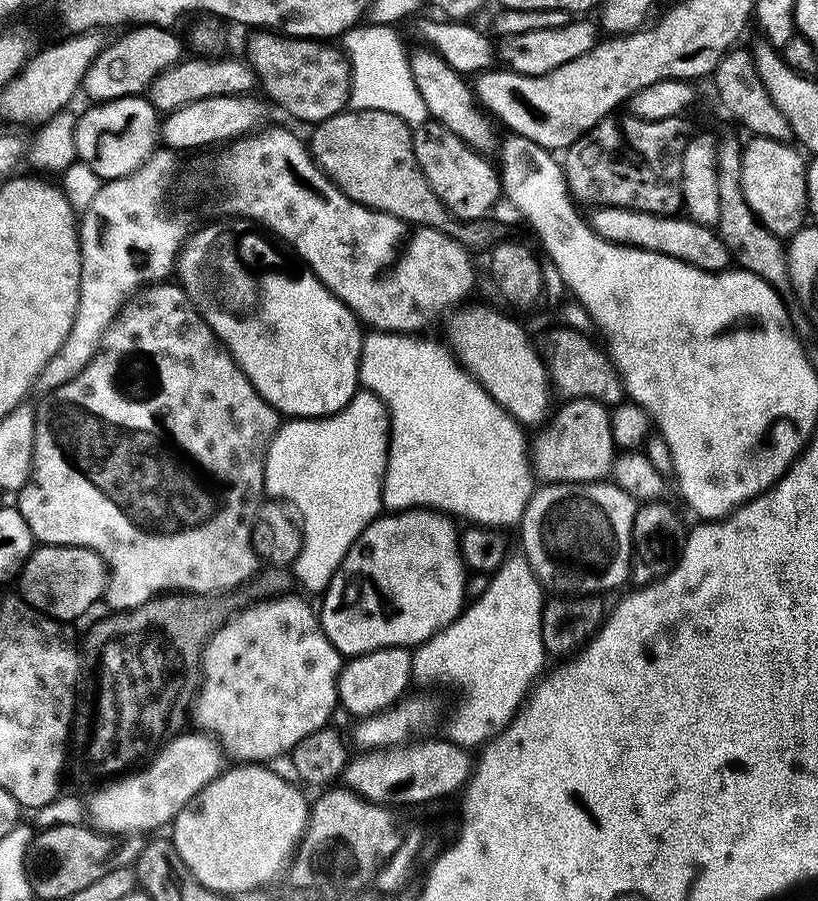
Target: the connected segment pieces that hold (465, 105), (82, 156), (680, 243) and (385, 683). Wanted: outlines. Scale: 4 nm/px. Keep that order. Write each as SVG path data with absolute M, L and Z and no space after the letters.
M420 46L416 53L412 52L407 57L407 63L413 72L418 92L426 102L429 117L448 130L454 130L454 134L458 134L458 138L462 138L462 142L466 142L475 152L495 153L498 148L497 125L477 99L473 85L469 81L467 84L464 81L467 79L461 73L455 72L437 52L427 46Z
M147 95L127 96L126 98L114 98L102 100L87 105L89 108L82 111L76 117L74 126L74 146L76 147L76 159L84 163L97 175L101 182L105 180L117 180L126 178L126 174L134 174L157 151L160 139L161 113L148 101Z
M603 206L593 207L591 212L590 223L592 228L602 238L606 238L615 244L624 244L628 248L641 248L658 254L666 254L670 258L678 258L698 270L706 270L707 272L729 271L730 265L733 263L732 251L728 249L726 242L722 242L719 231L715 227L700 224L694 219L683 218L684 220L680 220L679 215L656 216L652 212L634 212L629 208L606 208Z
M379 648L353 656L341 667L336 698L341 709L345 708L355 718L363 718L391 708L409 691L408 684L412 683L412 652L408 648Z

